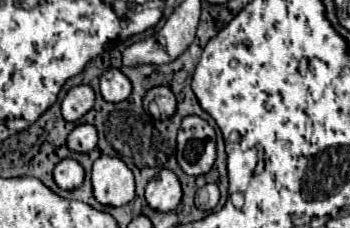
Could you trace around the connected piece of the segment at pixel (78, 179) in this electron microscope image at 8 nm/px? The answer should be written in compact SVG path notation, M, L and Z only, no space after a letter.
M67 158L67 160L61 160L57 166L55 166L55 172L53 172L53 180L55 184L61 188L61 190L75 190L83 184L83 170L81 170L81 164L73 158Z

